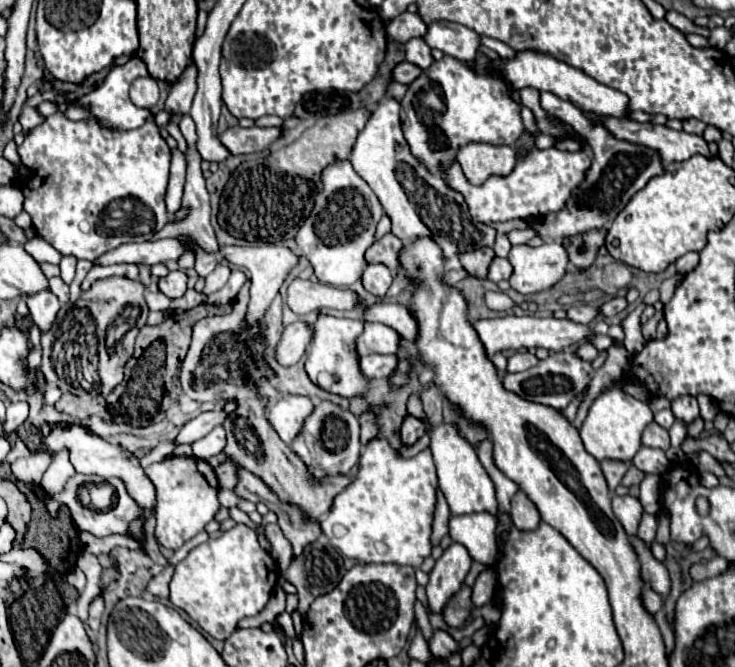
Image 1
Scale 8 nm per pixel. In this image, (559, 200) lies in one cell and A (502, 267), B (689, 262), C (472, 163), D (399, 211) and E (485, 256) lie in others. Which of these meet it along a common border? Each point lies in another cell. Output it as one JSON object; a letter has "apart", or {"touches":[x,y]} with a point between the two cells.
{"A":"apart","B":"apart","C":{"touches":[488,177]},"D":{"touches":[465,202]},"E":"apart"}

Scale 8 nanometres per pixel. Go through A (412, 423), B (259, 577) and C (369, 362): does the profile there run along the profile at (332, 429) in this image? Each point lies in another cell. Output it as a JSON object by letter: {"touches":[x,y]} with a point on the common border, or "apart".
{"A":"apart","B":"apart","C":"apart"}

